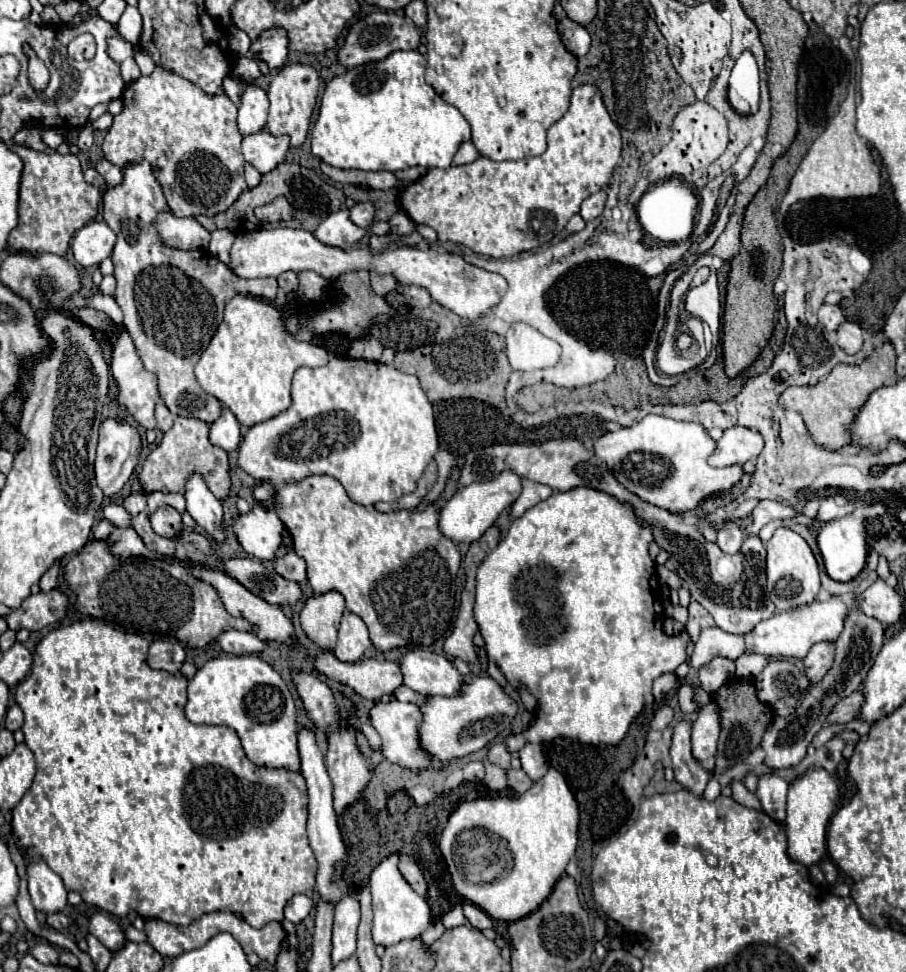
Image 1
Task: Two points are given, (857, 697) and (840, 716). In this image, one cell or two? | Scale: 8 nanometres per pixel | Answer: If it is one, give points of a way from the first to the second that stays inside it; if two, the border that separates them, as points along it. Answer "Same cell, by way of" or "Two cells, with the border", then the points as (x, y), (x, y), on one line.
Same cell, by way of (851, 709)

